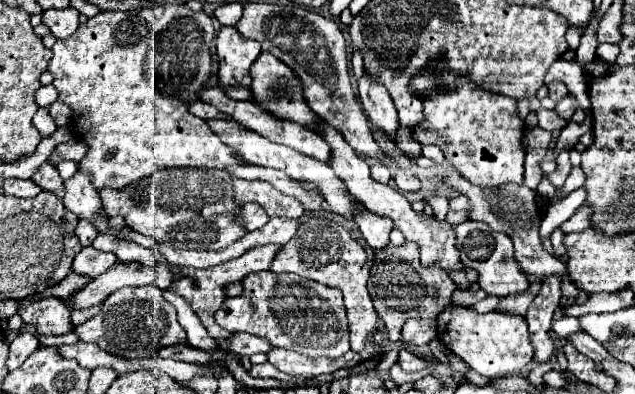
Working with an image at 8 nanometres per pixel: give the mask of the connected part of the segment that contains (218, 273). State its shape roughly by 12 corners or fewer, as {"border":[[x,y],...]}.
{"border":[[257,246],[237,260],[195,270],[175,266],[169,286],[209,336],[231,336],[213,314],[225,288],[267,270],[281,246]]}

